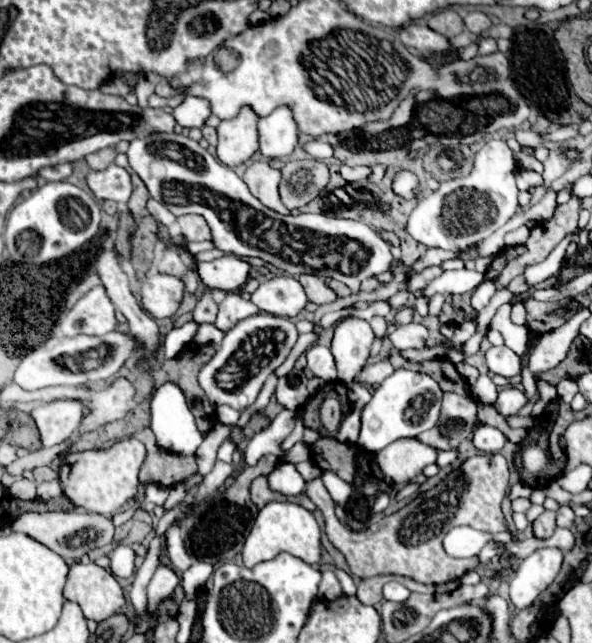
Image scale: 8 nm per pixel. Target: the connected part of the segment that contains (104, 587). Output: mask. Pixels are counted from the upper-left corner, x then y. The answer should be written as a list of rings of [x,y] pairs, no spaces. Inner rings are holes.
[[[95,563],[71,565],[63,595],[81,607],[85,619],[97,623],[115,615],[125,603],[123,589],[117,579]]]

